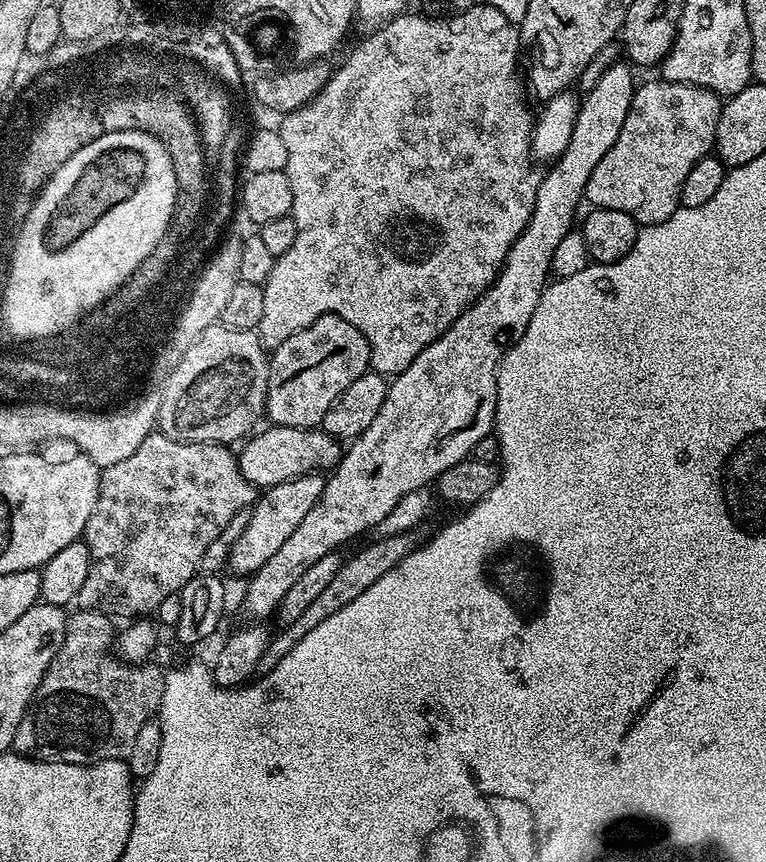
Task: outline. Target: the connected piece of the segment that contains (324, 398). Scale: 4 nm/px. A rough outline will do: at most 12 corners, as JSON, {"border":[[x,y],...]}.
{"border":[[322,314],[271,349],[264,410],[314,428],[369,371],[370,342]]}

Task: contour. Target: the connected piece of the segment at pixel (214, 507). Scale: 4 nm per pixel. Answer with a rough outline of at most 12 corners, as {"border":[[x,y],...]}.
{"border":[[156,430],[101,471],[74,601],[144,618],[257,488]]}

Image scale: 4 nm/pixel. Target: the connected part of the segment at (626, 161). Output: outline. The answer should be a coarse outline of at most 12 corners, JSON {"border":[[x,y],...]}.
{"border":[[641,83],[583,199],[640,226],[681,207],[721,97]]}

